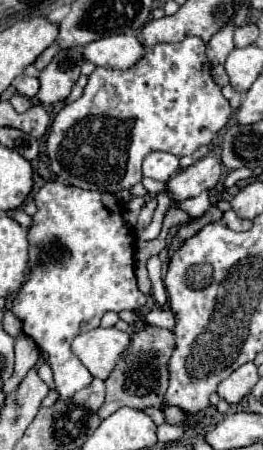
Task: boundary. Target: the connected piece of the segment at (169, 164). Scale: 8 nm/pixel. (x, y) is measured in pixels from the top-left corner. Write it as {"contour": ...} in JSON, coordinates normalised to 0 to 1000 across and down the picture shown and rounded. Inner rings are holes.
{"contour":[[[586,336],[548,353],[540,380],[548,380],[548,393],[570,393],[593,402],[639,402],[677,380],[677,349],[646,340]]]}

